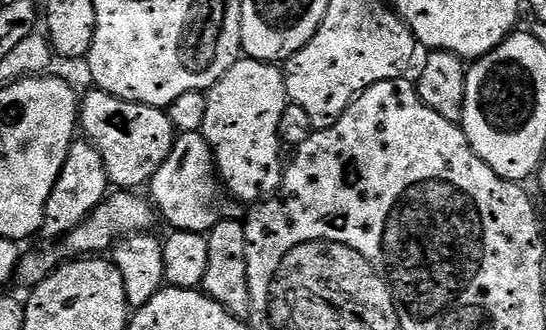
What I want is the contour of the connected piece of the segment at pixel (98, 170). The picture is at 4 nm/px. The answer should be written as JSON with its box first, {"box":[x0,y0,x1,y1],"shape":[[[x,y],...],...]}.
{"box":[39,140,111,240],"shape":[[[75,140],[71,144],[71,148],[67,152],[67,160],[63,160],[63,172],[59,172],[59,180],[55,180],[55,188],[51,188],[51,196],[47,200],[47,204],[45,205],[45,211],[43,212],[43,224],[41,225],[39,234],[40,237],[45,237],[45,240],[59,240],[63,238],[65,235],[69,234],[70,231],[75,229],[75,227],[85,218],[88,218],[90,214],[92,214],[93,209],[95,209],[104,198],[110,193],[111,183],[109,181],[109,177],[107,176],[107,168],[103,164],[103,156],[99,156],[99,152],[93,146],[92,142],[88,140]]]}

